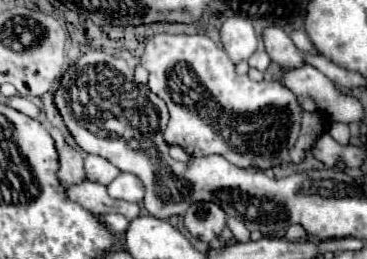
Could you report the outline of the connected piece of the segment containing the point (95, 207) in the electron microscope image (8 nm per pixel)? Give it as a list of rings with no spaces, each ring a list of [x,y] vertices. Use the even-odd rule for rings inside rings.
[[[83,181],[79,185],[69,185],[69,187],[65,187],[65,193],[71,201],[79,203],[81,207],[85,207],[93,215],[119,213],[119,215],[125,215],[127,219],[135,219],[139,215],[137,203],[127,203],[127,201],[119,201],[119,199],[109,197],[107,189],[99,183]]]

